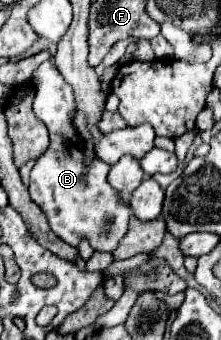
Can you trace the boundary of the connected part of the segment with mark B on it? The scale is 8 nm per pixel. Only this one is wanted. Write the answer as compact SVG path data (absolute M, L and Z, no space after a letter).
M53 60L43 62L35 74L33 74L33 86L37 90L35 102L33 102L33 110L37 114L39 120L45 122L47 130L49 130L49 148L37 158L35 166L30 173L29 194L31 200L43 210L43 214L47 216L47 222L51 226L51 230L69 246L79 246L81 240L87 240L95 252L115 252L115 248L119 246L119 242L123 240L123 236L127 234L127 226L129 226L129 218L131 218L131 206L121 198L121 192L113 190L107 184L107 172L109 172L109 164L101 162L99 158L93 158L91 164L85 164L85 144L79 136L79 132L73 126L73 112L77 110L75 104L75 94L73 88L61 78L57 66L53 66Z

